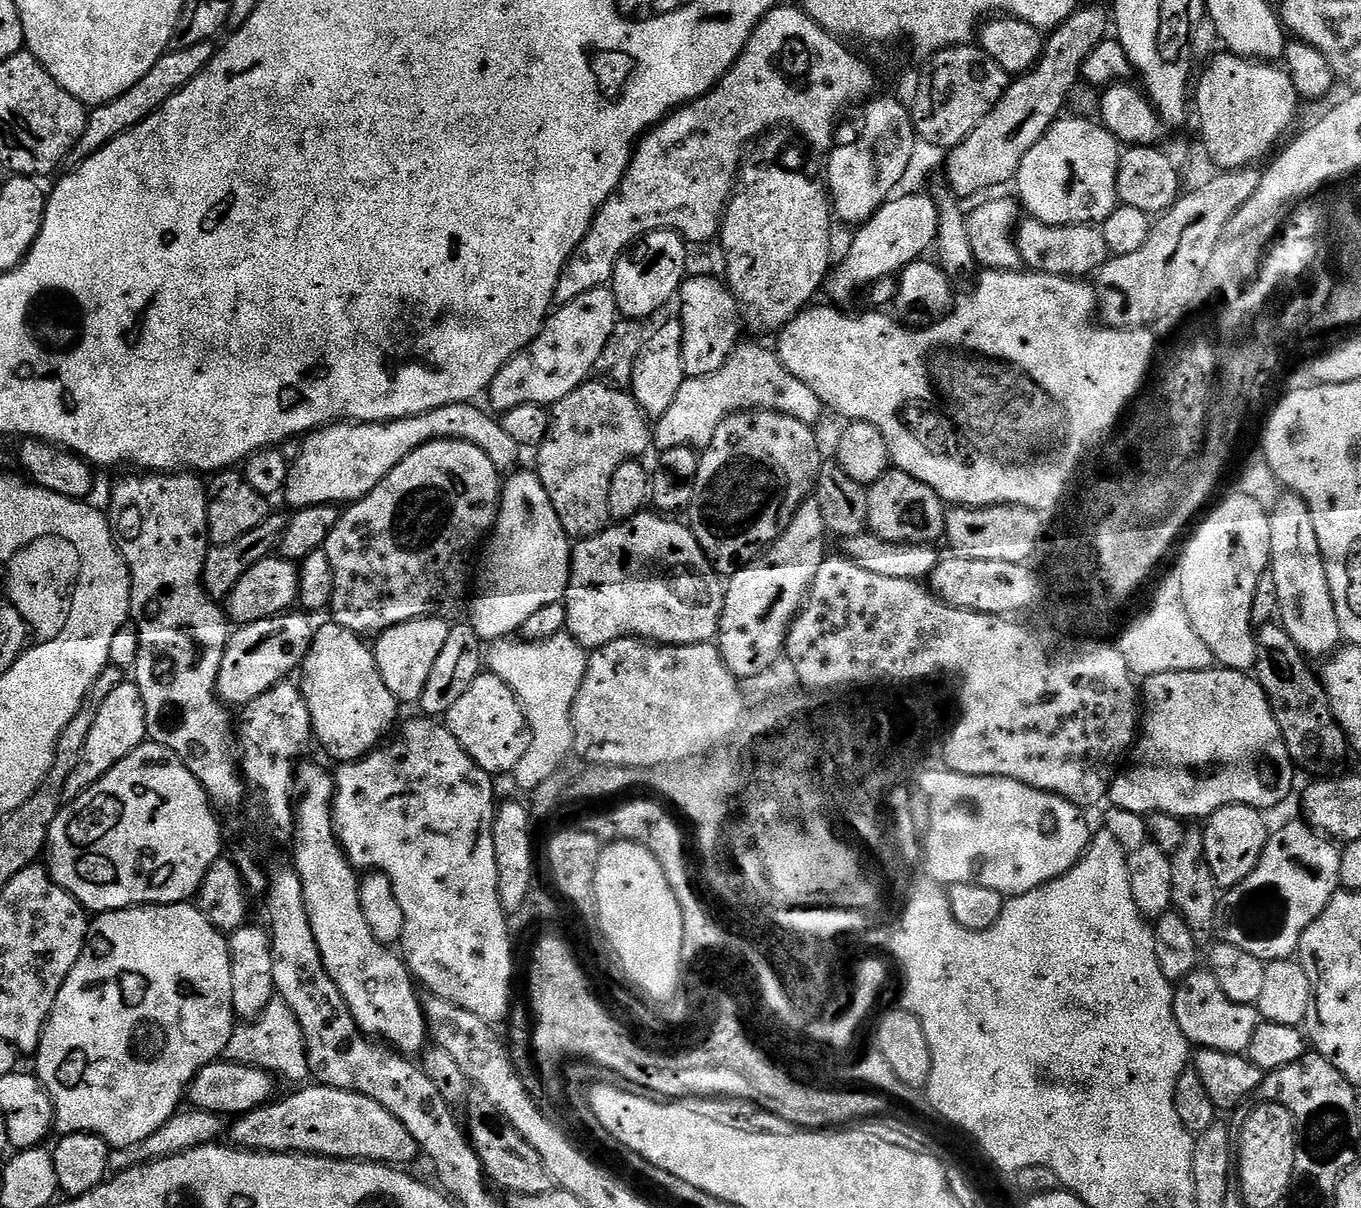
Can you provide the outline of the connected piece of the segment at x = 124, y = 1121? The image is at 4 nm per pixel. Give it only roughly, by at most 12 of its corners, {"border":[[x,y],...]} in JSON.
{"border":[[195,903],[99,913],[34,1053],[55,1131],[150,1138],[227,1053]]}

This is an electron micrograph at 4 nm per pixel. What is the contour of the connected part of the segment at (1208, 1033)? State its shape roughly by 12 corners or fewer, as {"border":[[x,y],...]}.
{"border":[[1212,972],[1175,985],[1174,1018],[1189,1045],[1247,1053],[1262,1022],[1230,1002]]}

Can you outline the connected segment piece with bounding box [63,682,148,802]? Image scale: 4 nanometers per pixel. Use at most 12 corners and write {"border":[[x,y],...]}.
{"border":[[135,682],[102,702],[66,778],[76,800],[148,740]]}

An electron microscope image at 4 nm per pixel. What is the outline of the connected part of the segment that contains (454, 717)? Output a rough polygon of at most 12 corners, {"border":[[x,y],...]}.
{"border":[[487,670],[446,723],[493,778],[515,773],[532,731],[508,684]]}

